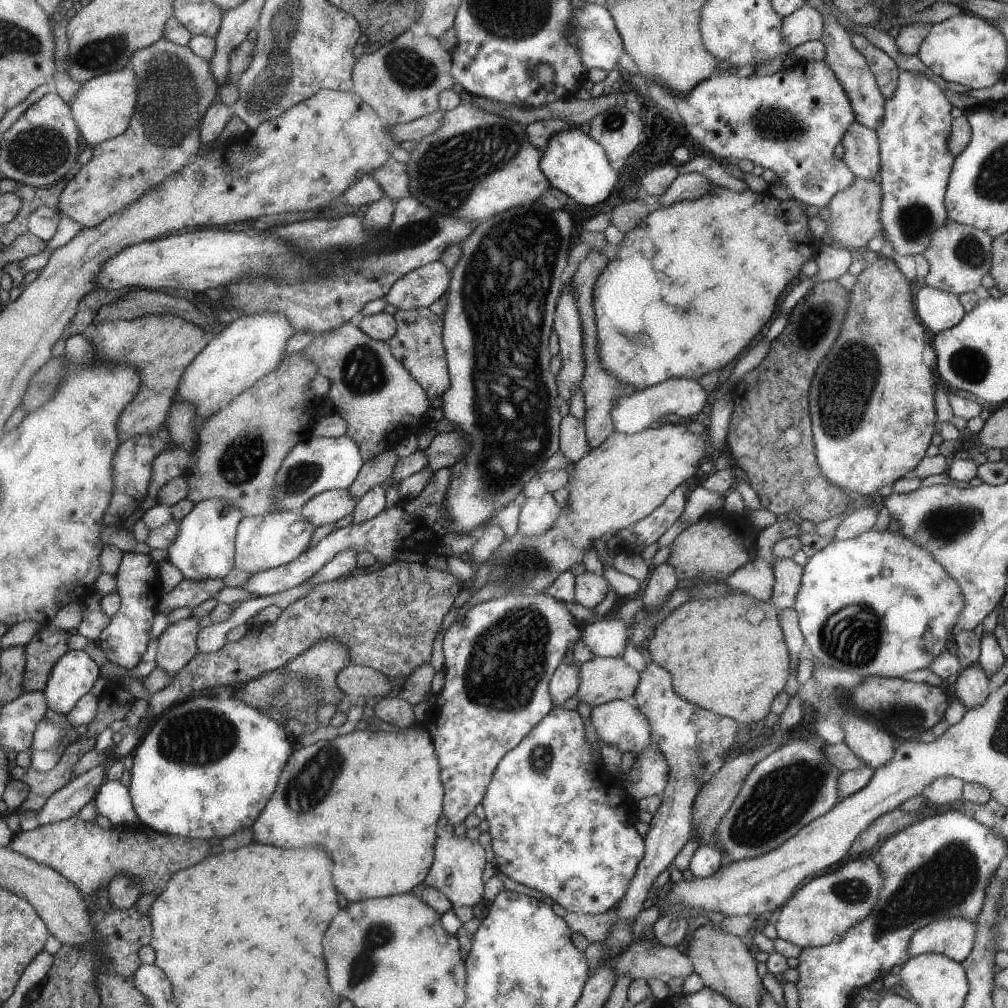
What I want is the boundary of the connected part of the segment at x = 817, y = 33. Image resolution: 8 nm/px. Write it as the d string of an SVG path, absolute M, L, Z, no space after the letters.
M803 4L781 21L781 38L789 46L795 47L806 41L819 40L823 32L823 20L817 10Z

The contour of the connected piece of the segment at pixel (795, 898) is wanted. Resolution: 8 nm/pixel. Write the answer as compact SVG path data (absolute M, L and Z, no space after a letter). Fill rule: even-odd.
M851 858L833 872L817 876L803 884L778 909L774 928L777 937L802 947L822 947L838 940L853 924L859 924L875 908L883 876L879 874L876 858Z

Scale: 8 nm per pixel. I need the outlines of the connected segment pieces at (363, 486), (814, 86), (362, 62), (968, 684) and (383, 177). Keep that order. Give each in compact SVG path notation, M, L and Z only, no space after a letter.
M387 450L369 458L366 463L362 464L354 482L346 488L347 492L358 501L369 488L375 485L385 485L395 462L397 462L397 456L393 450Z
M823 59L819 62L800 61L787 70L773 72L771 76L751 74L747 78L739 78L733 71L714 73L695 84L685 96L677 96L668 92L667 88L661 90L665 96L669 95L673 99L683 126L687 128L695 144L699 144L717 160L731 156L735 160L743 159L755 166L769 168L771 172L775 172L778 185L789 190L794 200L800 204L820 209L829 207L835 192L845 190L856 178L842 158L833 156L833 148L841 142L843 134L855 121L855 115L842 84L833 76L829 64Z
M410 29L355 60L355 94L362 97L386 125L415 120L439 109L438 95L455 87L451 80L451 57L440 42L429 36L418 37Z
M968 665L957 674L957 679L950 687L953 691L953 697L957 698L965 710L973 710L975 706L983 704L985 698L990 693L987 676L983 674L981 668Z
M390 158L381 168L372 170L370 175L379 184L385 196L393 202L403 198L401 196L407 196L409 178L407 178L405 163L400 163Z

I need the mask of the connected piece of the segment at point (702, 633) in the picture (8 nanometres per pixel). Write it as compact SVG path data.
M736 591L719 598L690 599L663 618L647 642L652 662L670 672L673 689L683 700L701 710L738 720L743 725L757 722L767 715L770 704L782 692L788 677L789 657L778 623L778 611L767 605L763 620L753 625L745 619L745 612L755 603L752 597Z

